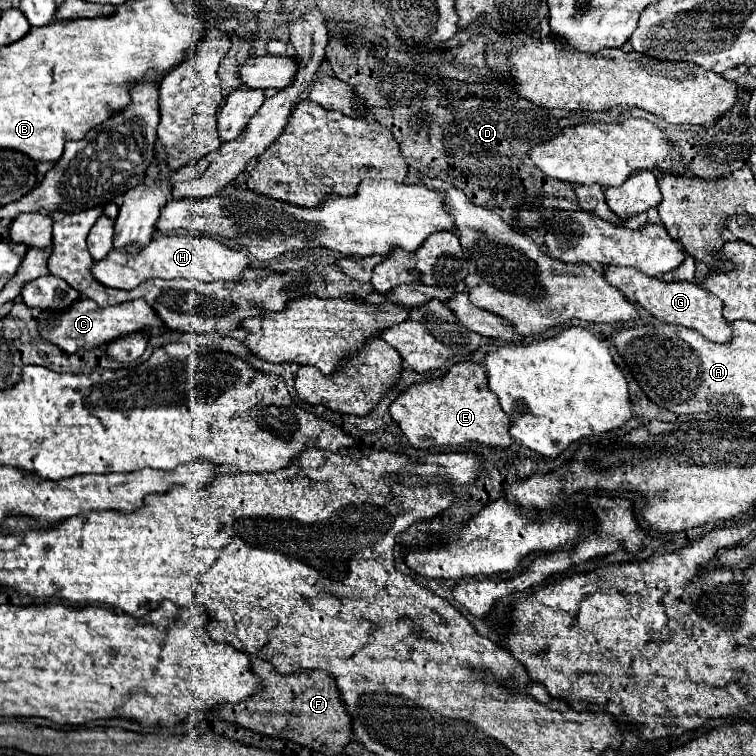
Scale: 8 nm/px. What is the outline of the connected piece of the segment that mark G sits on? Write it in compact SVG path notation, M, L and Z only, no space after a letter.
M607 266L605 268L605 280L609 280L613 286L617 286L629 302L645 308L655 318L669 322L669 324L681 324L685 328L697 330L701 336L705 336L711 342L729 342L731 338L731 326L725 324L721 316L721 300L705 290L701 290L695 282L663 282L659 278L649 278L633 268L621 268L621 266Z

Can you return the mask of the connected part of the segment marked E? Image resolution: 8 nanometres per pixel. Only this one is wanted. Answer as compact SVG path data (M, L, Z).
M457 362L443 376L411 384L393 400L389 412L413 448L425 450L465 442L507 448L513 442L509 436L509 418L503 414L497 396L487 388L487 374L477 362Z

